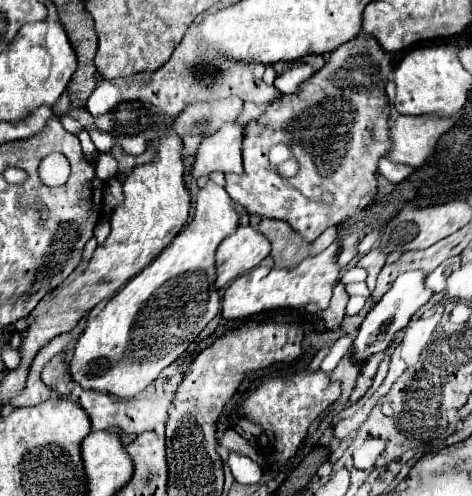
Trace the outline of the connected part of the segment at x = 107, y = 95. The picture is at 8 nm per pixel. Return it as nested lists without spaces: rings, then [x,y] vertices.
[[[103,81],[87,99],[87,111],[93,117],[99,117],[109,113],[113,107],[117,107],[119,101],[121,101],[121,89],[109,81]]]

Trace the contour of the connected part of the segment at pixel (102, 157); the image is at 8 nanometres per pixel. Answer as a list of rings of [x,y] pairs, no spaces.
[[[99,153],[97,161],[95,161],[95,173],[101,181],[107,181],[107,179],[113,179],[115,173],[117,173],[117,161],[111,153]]]

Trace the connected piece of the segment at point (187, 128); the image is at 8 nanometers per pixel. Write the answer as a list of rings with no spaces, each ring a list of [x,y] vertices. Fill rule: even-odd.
[[[237,97],[187,105],[169,125],[183,141],[183,157],[193,155],[205,137],[213,135],[223,123],[233,121],[239,115],[241,105],[243,101]]]

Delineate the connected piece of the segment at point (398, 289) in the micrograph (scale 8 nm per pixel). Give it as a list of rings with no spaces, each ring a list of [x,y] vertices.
[[[409,271],[409,273],[403,273],[399,275],[391,289],[381,297],[381,301],[367,313],[367,317],[363,319],[361,327],[359,327],[359,333],[351,345],[351,355],[353,355],[353,361],[357,363],[365,363],[367,359],[371,359],[373,355],[385,351],[389,347],[389,343],[393,341],[395,333],[403,331],[407,327],[407,323],[411,321],[413,313],[423,307],[429,299],[431,299],[431,291],[423,287],[425,283],[425,273],[417,273],[417,271]]]

